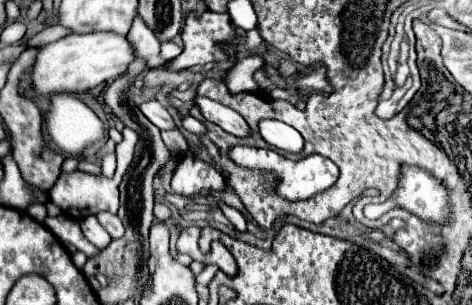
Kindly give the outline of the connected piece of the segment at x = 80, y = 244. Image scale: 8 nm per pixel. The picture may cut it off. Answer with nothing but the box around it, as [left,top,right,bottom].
[43,214,99,256]

